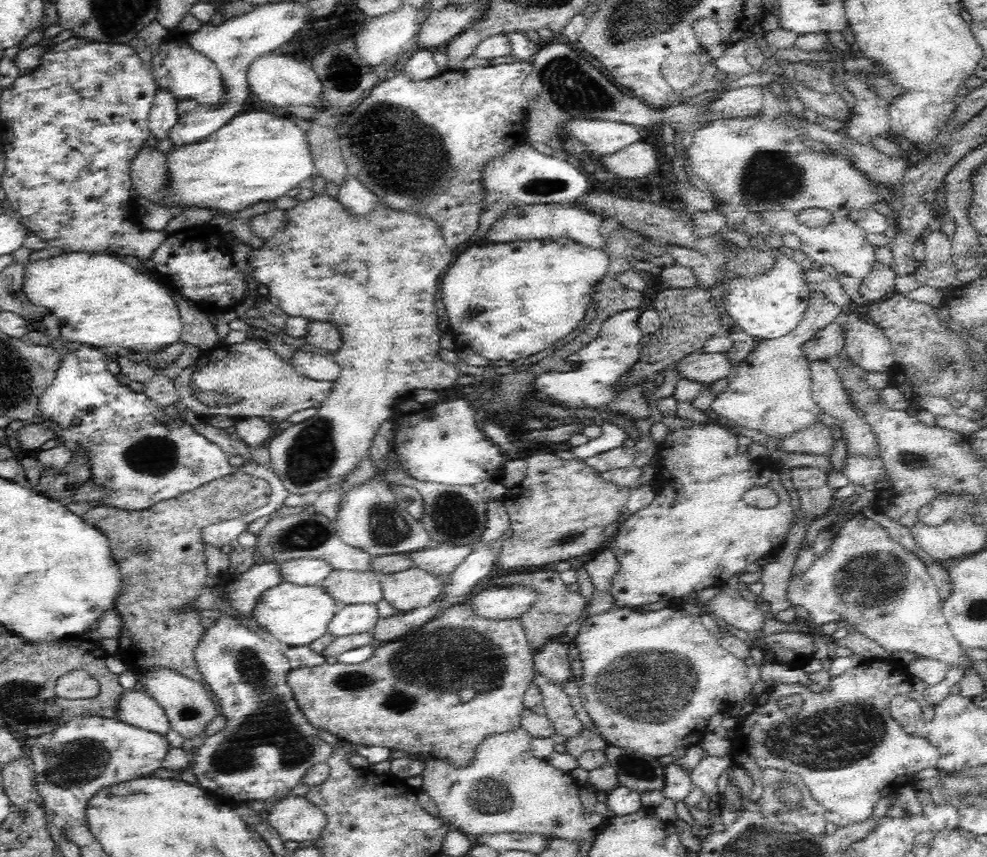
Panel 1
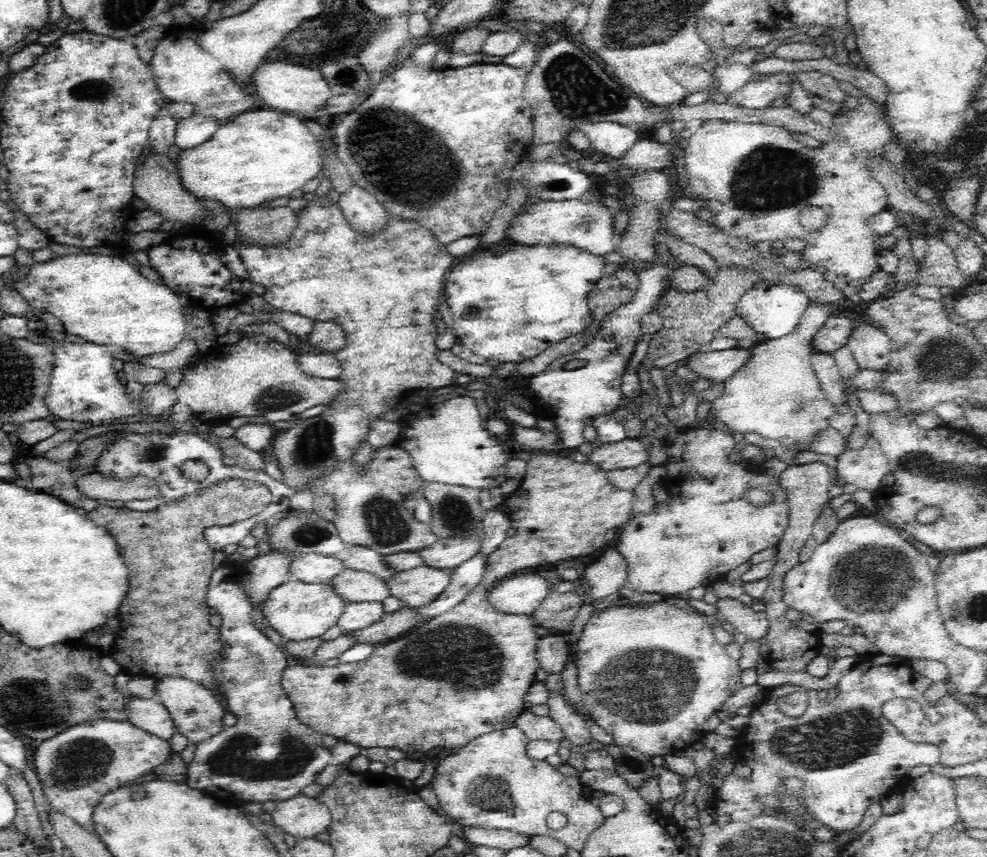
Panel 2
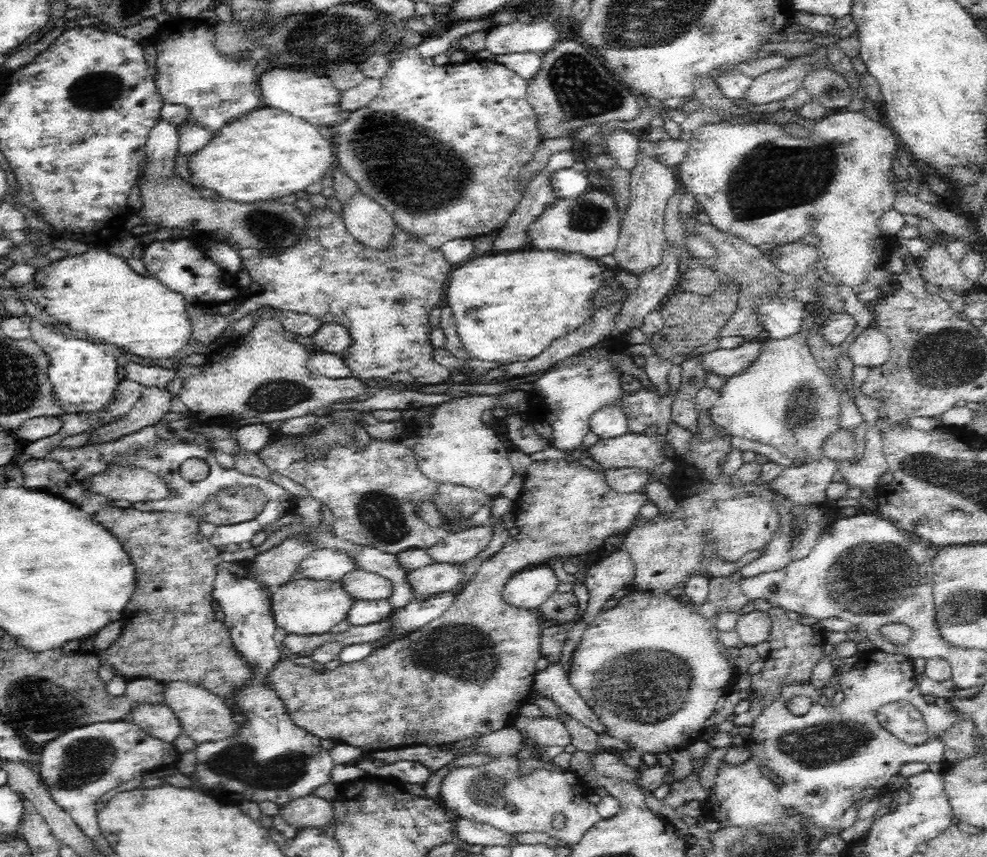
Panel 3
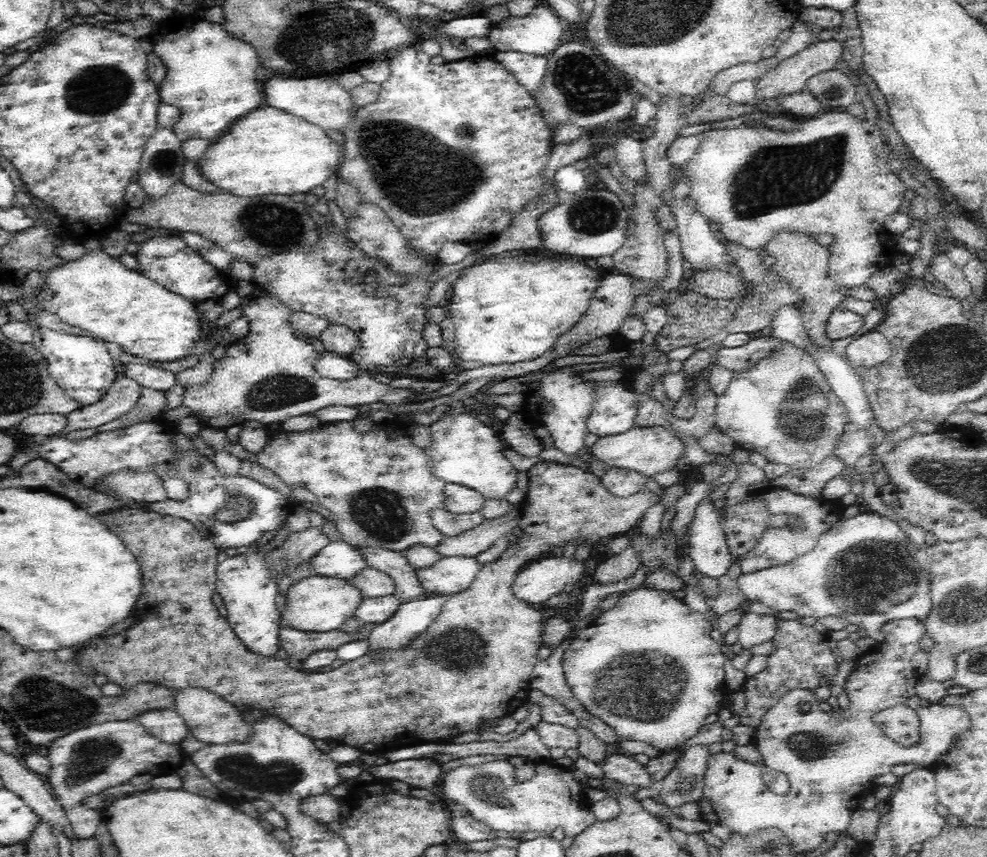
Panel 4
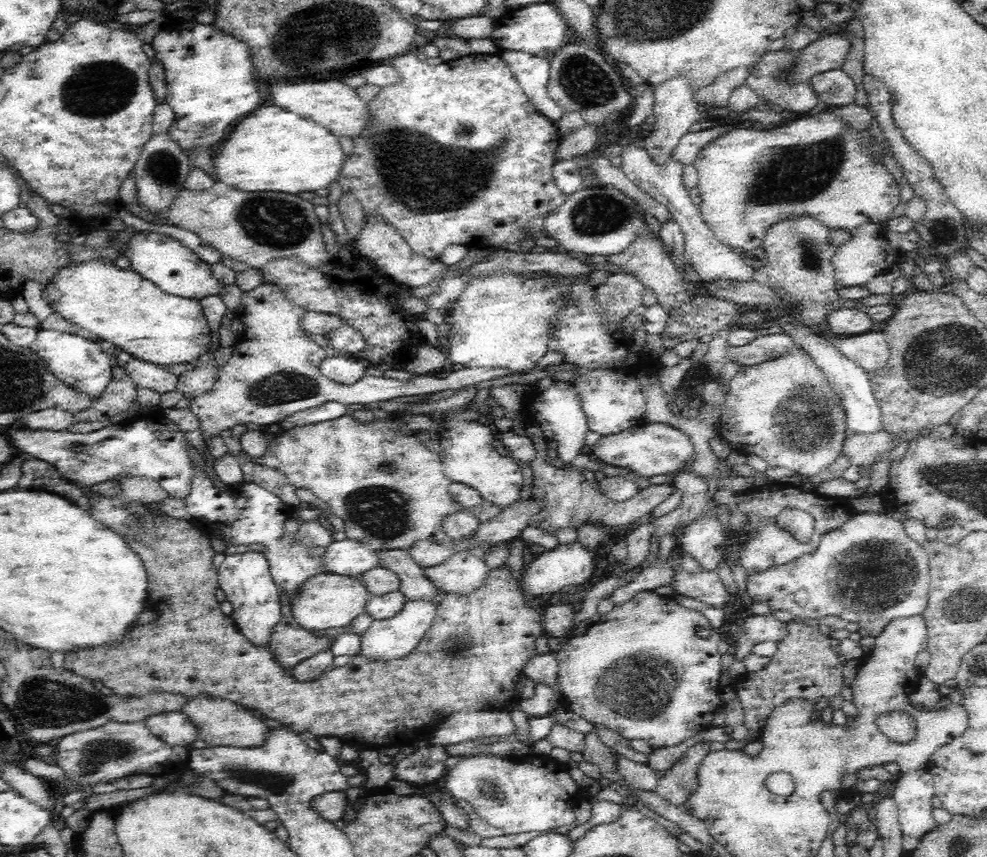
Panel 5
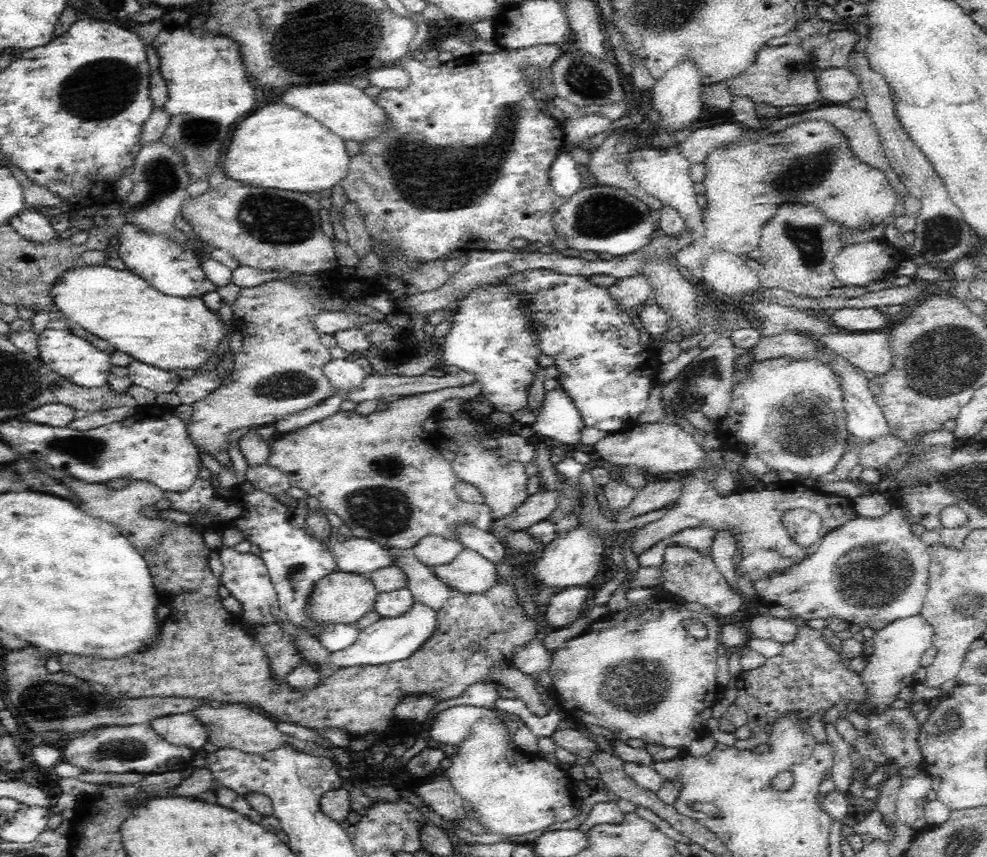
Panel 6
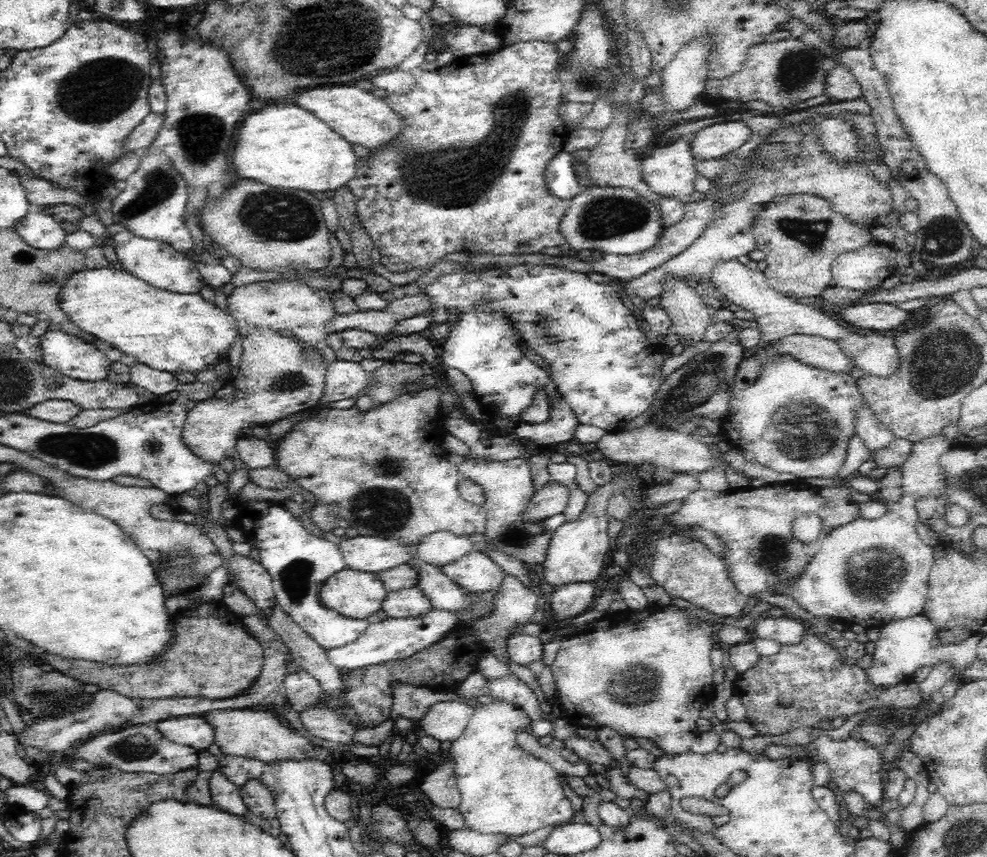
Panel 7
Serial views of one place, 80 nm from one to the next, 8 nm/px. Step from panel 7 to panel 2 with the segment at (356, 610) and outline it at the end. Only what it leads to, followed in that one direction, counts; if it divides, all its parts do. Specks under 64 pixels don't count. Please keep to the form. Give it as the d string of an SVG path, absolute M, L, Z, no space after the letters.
M288 580L285 584L274 588L261 606L264 620L270 624L272 630L282 636L284 642L306 642L322 636L329 628L335 626L344 601L328 584L304 584Z

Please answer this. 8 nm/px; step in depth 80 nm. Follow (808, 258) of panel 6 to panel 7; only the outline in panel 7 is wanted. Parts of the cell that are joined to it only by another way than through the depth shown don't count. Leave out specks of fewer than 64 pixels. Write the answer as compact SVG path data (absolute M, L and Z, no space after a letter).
M796 195L776 198L758 216L757 223L754 224L757 248L764 252L765 260L768 262L768 268L762 270L767 285L782 294L799 297L821 296L832 282L831 265L834 260L844 253L856 251L868 243L872 243L870 229L871 226L864 224L862 226L852 224L848 219L832 212L825 200L815 196Z

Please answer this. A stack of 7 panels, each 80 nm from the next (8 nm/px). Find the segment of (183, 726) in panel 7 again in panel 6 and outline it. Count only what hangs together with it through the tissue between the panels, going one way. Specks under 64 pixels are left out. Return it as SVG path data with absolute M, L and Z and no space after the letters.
M191 713L171 714L153 718L148 725L162 739L174 746L184 746L193 750L206 744L206 729Z

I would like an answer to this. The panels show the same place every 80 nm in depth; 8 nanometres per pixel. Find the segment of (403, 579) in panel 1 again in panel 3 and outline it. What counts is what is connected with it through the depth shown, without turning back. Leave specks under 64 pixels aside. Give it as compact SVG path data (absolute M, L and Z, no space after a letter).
M427 564L407 571L405 580L410 585L415 602L432 599L442 592L452 592L462 582L461 564Z

